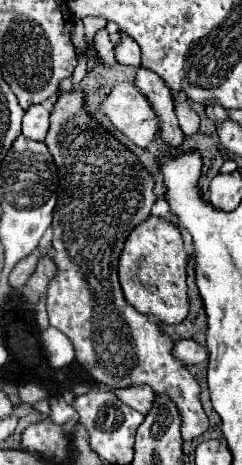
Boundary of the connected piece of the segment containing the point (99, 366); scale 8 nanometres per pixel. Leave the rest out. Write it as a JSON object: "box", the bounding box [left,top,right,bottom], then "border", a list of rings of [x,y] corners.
{"box":[44,89,208,441],"border":[[[72,89],[58,95],[52,113],[50,129],[44,139],[50,149],[54,163],[58,167],[58,205],[54,209],[54,263],[56,275],[48,283],[48,319],[50,325],[60,329],[74,345],[76,361],[102,385],[108,389],[124,389],[132,385],[150,385],[154,393],[166,393],[180,417],[182,417],[182,439],[192,441],[208,429],[208,417],[200,405],[200,385],[190,375],[184,363],[172,357],[174,341],[160,329],[158,321],[136,313],[132,305],[126,303],[120,283],[118,283],[118,259],[126,237],[142,221],[150,217],[150,209],[156,201],[154,177],[144,169],[140,159],[122,145],[110,131],[96,123],[96,119],[84,109],[84,91]]]}

